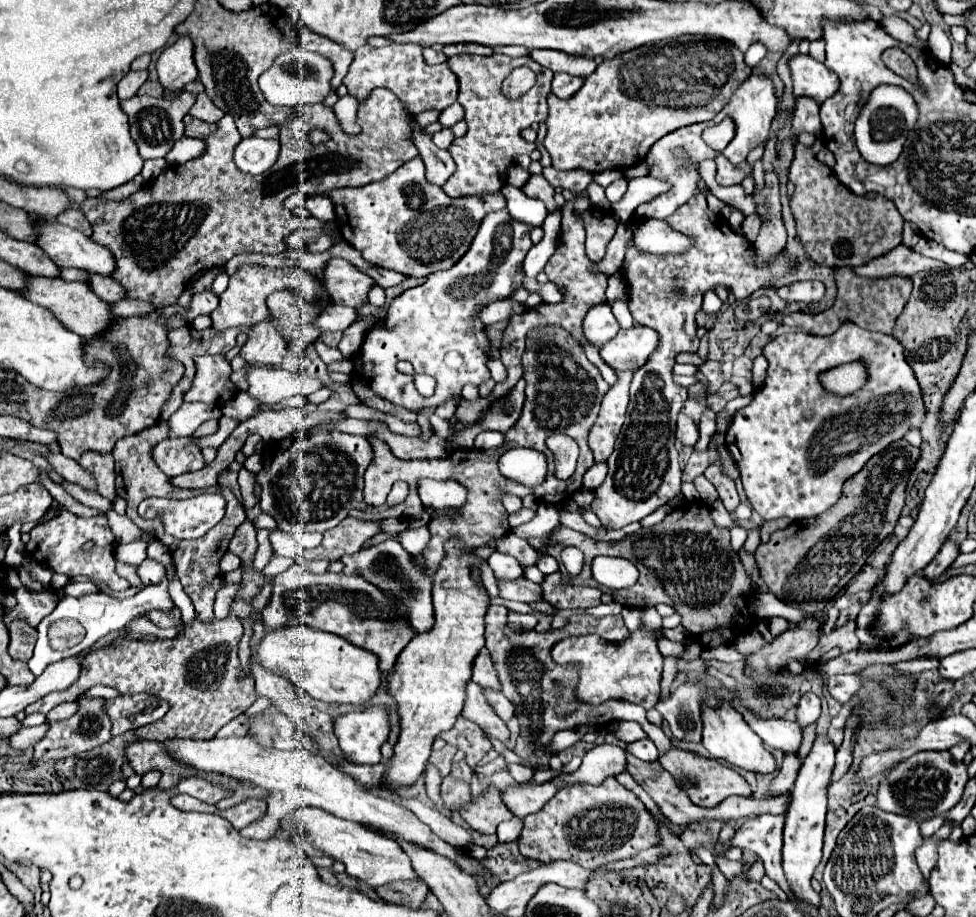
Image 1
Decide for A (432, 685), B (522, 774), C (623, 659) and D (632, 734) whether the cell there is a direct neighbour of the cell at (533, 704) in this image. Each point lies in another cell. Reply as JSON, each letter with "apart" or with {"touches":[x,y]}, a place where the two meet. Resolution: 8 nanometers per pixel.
{"A":{"touches":[484,624]},"B":{"touches":[529,766]},"C":{"touches":[583,635]},"D":{"touches":[634,721]}}

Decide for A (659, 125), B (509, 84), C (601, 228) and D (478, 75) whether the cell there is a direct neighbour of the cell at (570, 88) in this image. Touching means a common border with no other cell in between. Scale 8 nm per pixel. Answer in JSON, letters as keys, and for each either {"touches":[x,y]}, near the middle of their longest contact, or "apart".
{"A":{"touches":[570,96]},"B":"apart","C":"apart","D":{"touches":[551,81]}}

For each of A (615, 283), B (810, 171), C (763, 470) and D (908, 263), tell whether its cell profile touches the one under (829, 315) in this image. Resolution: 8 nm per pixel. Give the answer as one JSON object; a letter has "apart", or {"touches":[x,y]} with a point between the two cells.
{"A":"apart","B":{"touches":[844,266]},"C":{"touches":[838,328]},"D":{"touches":[878,277]}}

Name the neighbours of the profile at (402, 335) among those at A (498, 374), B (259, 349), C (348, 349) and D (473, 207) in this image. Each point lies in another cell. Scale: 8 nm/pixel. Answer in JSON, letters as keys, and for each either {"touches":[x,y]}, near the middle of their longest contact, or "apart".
{"A":{"touches":[489,367]},"B":"apart","C":{"touches":[361,342]},"D":{"touches":[464,252]}}

